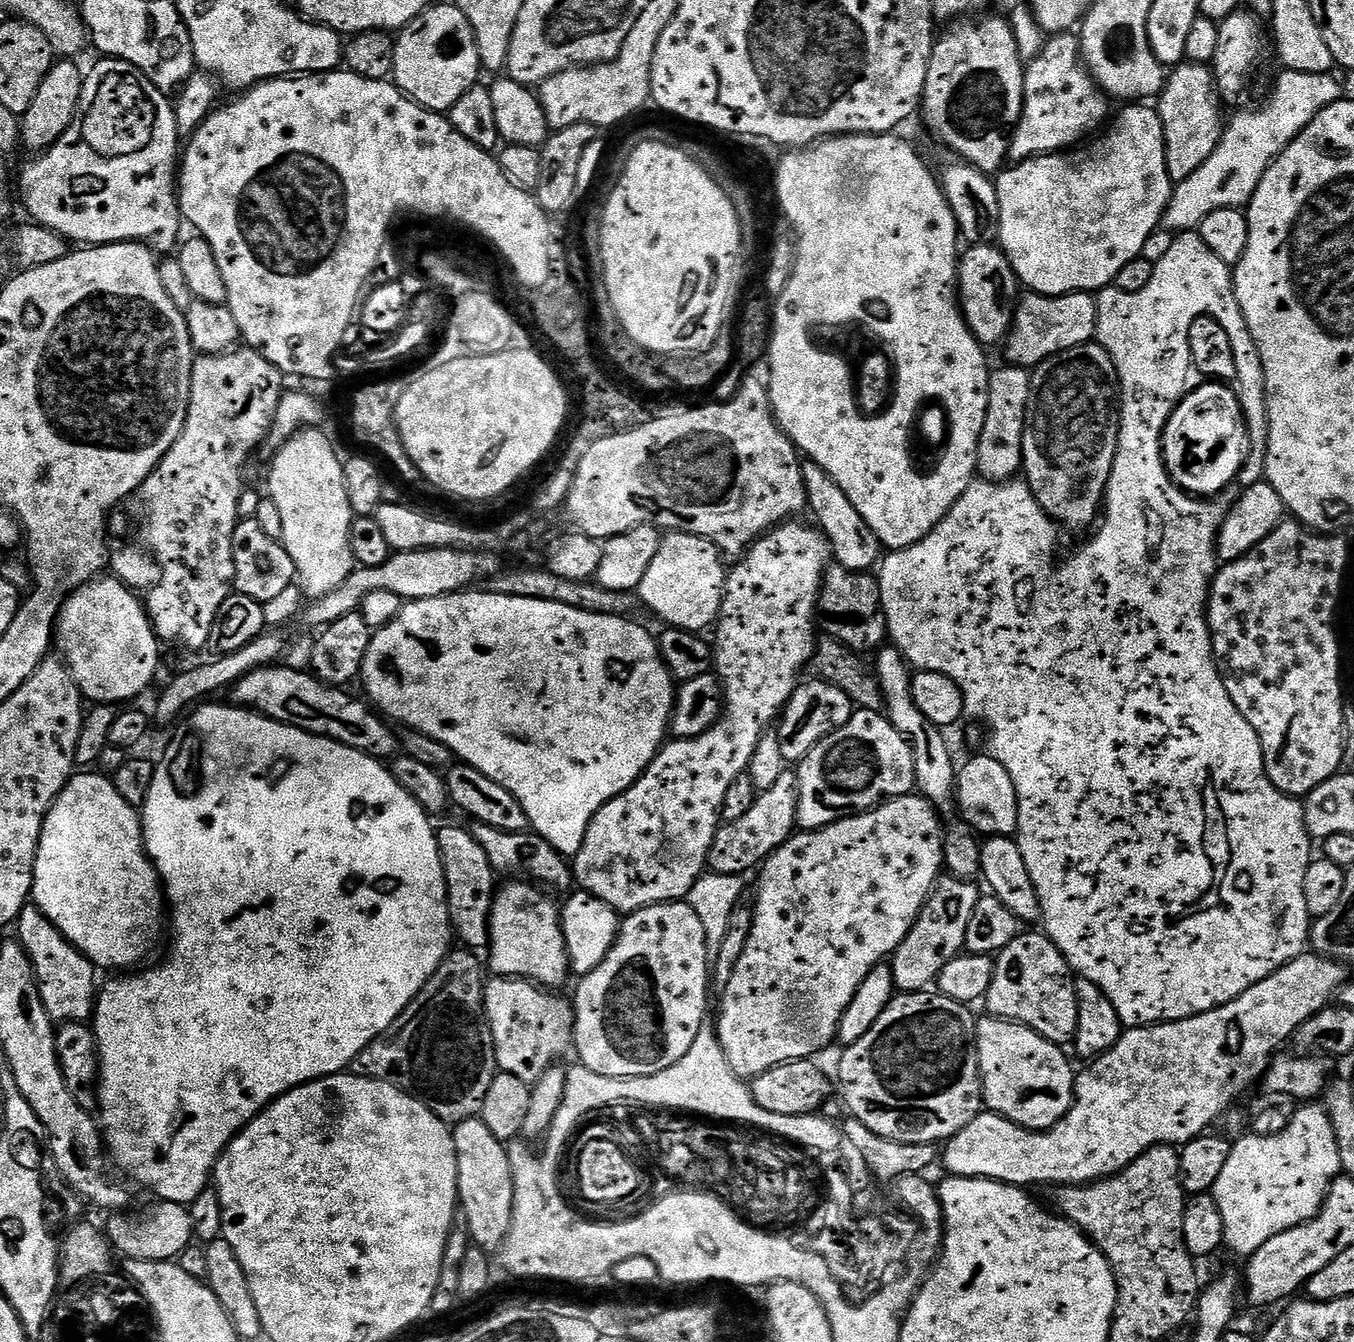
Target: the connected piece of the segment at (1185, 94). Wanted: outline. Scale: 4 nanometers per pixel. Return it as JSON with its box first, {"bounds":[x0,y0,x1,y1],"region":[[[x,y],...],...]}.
{"bounds":[1158,62,1226,182],"region":[[[1185,62],[1171,69],[1164,90],[1158,97],[1158,111],[1164,127],[1166,170],[1172,181],[1179,182],[1190,178],[1190,174],[1194,174],[1194,170],[1198,170],[1198,166],[1202,166],[1202,162],[1206,162],[1206,158],[1210,158],[1210,154],[1214,154],[1226,127],[1225,117],[1220,117],[1220,108],[1222,109],[1222,101],[1217,95],[1211,67]]]}

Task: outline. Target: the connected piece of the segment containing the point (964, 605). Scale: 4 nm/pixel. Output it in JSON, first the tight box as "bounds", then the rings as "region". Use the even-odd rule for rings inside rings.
{"bounds":[878,230,1314,1029],"region":[[[1193,230],[1179,233],[1173,239],[1170,251],[1155,266],[1154,278],[1150,278],[1149,284],[1142,290],[1138,290],[1138,294],[1126,294],[1114,286],[1109,286],[1099,289],[1096,296],[1096,335],[1094,340],[1095,343],[1104,347],[1106,354],[1110,354],[1120,379],[1118,450],[1114,458],[1114,470],[1110,474],[1110,482],[1104,495],[1102,519],[1095,529],[1095,532],[1097,531],[1096,537],[1089,544],[1082,545],[1069,560],[1056,564],[1056,532],[1058,533],[1058,525],[1055,520],[1051,520],[1042,510],[1042,506],[1034,498],[1032,491],[1028,489],[1027,483],[1023,479],[1013,478],[1004,481],[1002,484],[993,484],[991,480],[976,478],[973,479],[971,486],[964,491],[962,498],[958,498],[958,502],[954,502],[954,506],[944,515],[942,522],[938,522],[938,526],[934,526],[934,530],[930,530],[930,534],[926,534],[926,538],[922,538],[917,544],[909,548],[897,548],[889,551],[878,565],[880,597],[886,614],[891,643],[903,654],[904,659],[908,661],[913,669],[921,672],[941,672],[946,674],[946,678],[954,678],[954,682],[958,682],[958,690],[962,690],[962,698],[964,699],[965,717],[969,721],[971,719],[981,720],[988,727],[988,736],[986,732],[986,744],[988,740],[987,751],[998,762],[1002,762],[1002,766],[1006,766],[1006,774],[1010,774],[1010,782],[1014,782],[1014,790],[1018,798],[1018,826],[1014,833],[1014,839],[1017,846],[1021,848],[1022,858],[1025,859],[1026,868],[1029,871],[1030,878],[1033,880],[1034,890],[1037,891],[1040,915],[1042,923],[1044,922],[1044,925],[1042,925],[1043,931],[1058,946],[1058,950],[1066,958],[1068,967],[1072,969],[1073,973],[1079,979],[1094,982],[1094,986],[1098,986],[1102,990],[1102,994],[1106,994],[1106,998],[1110,998],[1114,1010],[1118,1010],[1118,1018],[1125,1029],[1143,1028],[1145,1024],[1162,1024],[1165,1020],[1185,1020],[1191,1016],[1202,1014],[1206,1010],[1214,1010],[1226,1002],[1234,1002],[1234,998],[1238,998],[1238,994],[1246,994],[1246,990],[1250,990],[1250,986],[1262,982],[1262,978],[1274,974],[1274,970],[1278,970],[1283,964],[1288,964],[1294,957],[1301,955],[1310,940],[1310,917],[1306,910],[1306,894],[1302,894],[1302,882],[1306,882],[1306,870],[1314,859],[1314,853],[1312,853],[1314,841],[1308,835],[1304,825],[1303,803],[1295,796],[1287,796],[1285,792],[1278,791],[1270,782],[1270,778],[1266,774],[1264,755],[1262,754],[1262,746],[1258,742],[1258,734],[1254,730],[1254,726],[1250,726],[1250,722],[1246,722],[1246,718],[1242,718],[1238,706],[1234,706],[1234,702],[1224,685],[1224,680],[1220,677],[1220,672],[1216,668],[1216,657],[1212,654],[1212,632],[1208,629],[1208,592],[1212,589],[1212,580],[1218,571],[1216,538],[1219,534],[1220,524],[1237,500],[1237,493],[1235,491],[1232,493],[1232,490],[1225,490],[1215,498],[1197,498],[1194,495],[1189,495],[1183,488],[1177,487],[1175,481],[1169,476],[1161,452],[1161,436],[1164,435],[1164,429],[1172,416],[1172,412],[1175,411],[1177,404],[1180,403],[1186,392],[1184,383],[1187,382],[1188,371],[1192,368],[1192,348],[1188,345],[1188,335],[1192,332],[1192,323],[1197,319],[1197,370],[1204,375],[1204,378],[1224,382],[1231,381],[1230,378],[1236,374],[1234,388],[1239,395],[1241,409],[1244,412],[1245,422],[1248,427],[1248,453],[1244,460],[1244,467],[1239,473],[1239,487],[1245,489],[1263,481],[1266,450],[1268,449],[1268,411],[1266,410],[1266,382],[1264,381],[1264,371],[1262,370],[1262,354],[1258,354],[1258,346],[1254,346],[1250,326],[1246,326],[1246,318],[1236,301],[1236,291],[1232,288],[1233,269],[1226,262],[1222,262],[1222,258],[1218,258],[1218,254],[1214,254],[1214,250],[1210,250],[1210,246],[1206,246],[1206,242],[1202,242],[1199,231]]]}

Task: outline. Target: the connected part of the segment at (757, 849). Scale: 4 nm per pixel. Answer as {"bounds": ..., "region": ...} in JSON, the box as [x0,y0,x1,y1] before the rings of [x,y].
{"bounds":[708,770,798,877],"region":[[[786,770],[770,790],[757,795],[754,806],[750,806],[750,811],[742,818],[729,824],[721,823],[720,828],[714,834],[714,842],[710,846],[708,855],[708,868],[718,875],[736,875],[743,877],[751,868],[759,869],[764,861],[772,853],[777,852],[797,831],[796,815],[798,814],[798,782],[795,771]]]}

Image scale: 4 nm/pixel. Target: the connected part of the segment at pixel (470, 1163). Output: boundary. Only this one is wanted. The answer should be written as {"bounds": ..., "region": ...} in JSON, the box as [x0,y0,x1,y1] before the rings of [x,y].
{"bounds":[452,1118,514,1249],"region":[[[479,1118],[464,1120],[452,1128],[458,1158],[458,1208],[466,1214],[468,1234],[475,1247],[499,1249],[510,1230],[514,1210],[514,1178],[505,1141],[490,1134],[490,1126]]]}

